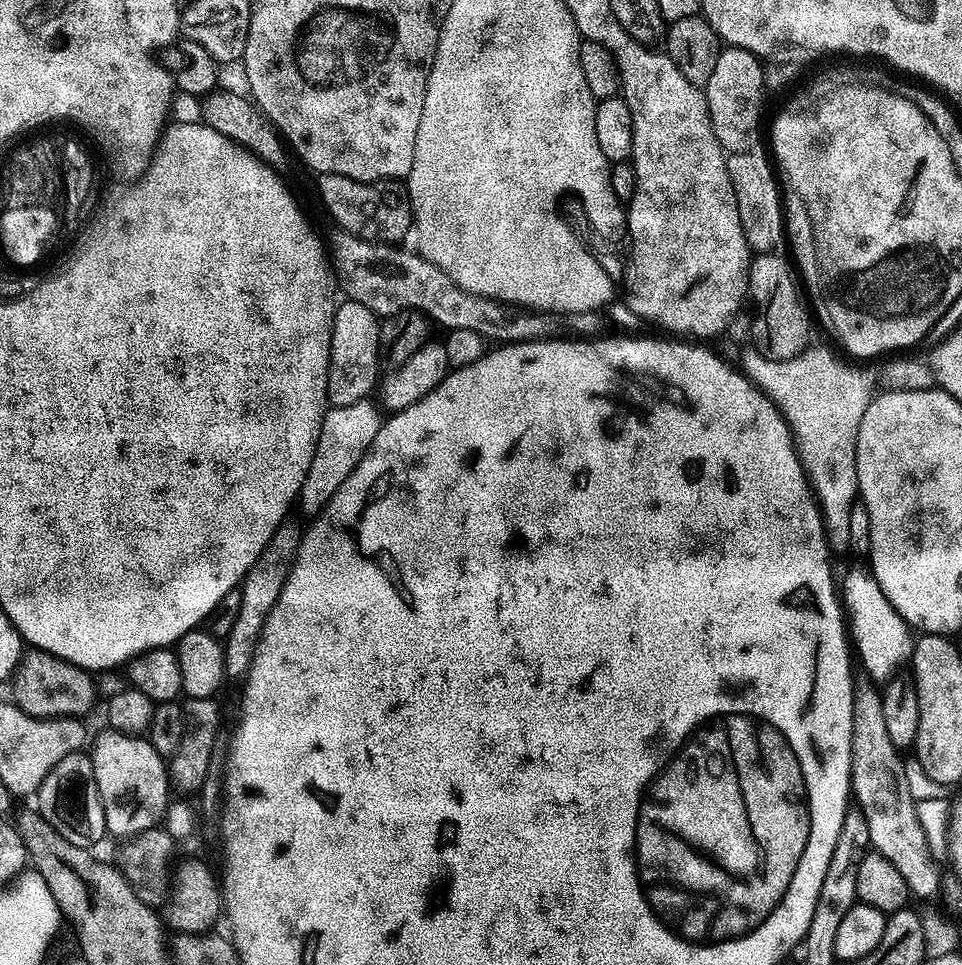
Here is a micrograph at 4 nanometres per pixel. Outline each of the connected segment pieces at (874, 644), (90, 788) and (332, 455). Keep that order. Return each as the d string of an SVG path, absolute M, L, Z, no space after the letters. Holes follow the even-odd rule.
M867 567L850 569L844 580L842 576L842 603L859 667L864 667L863 675L873 682L891 681L899 673L896 671L912 659L913 629L890 606L890 598L882 594L882 586L878 586Z
M79 752L67 755L50 770L36 793L36 810L68 841L87 847L106 836L105 812L94 782L92 760ZM92 843L92 844L91 844Z
M371 399L340 402L329 407L329 412L321 420L319 417L318 431L312 445L310 471L306 473L306 482L302 482L298 497L298 512L300 508L301 514L307 518L315 518L324 509L326 502L334 498L338 486L350 478L350 470L362 462L362 454L370 450L370 442L374 442L382 423L381 409L372 403Z

